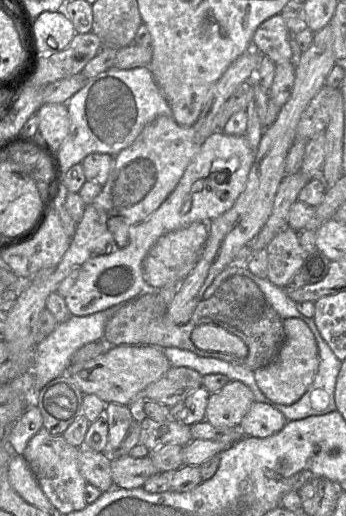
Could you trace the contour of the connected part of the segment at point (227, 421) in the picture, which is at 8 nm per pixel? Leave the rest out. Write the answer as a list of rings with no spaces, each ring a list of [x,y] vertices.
[[[229,381],[221,390],[210,394],[205,420],[215,427],[238,427],[253,402],[248,386],[240,381]]]

